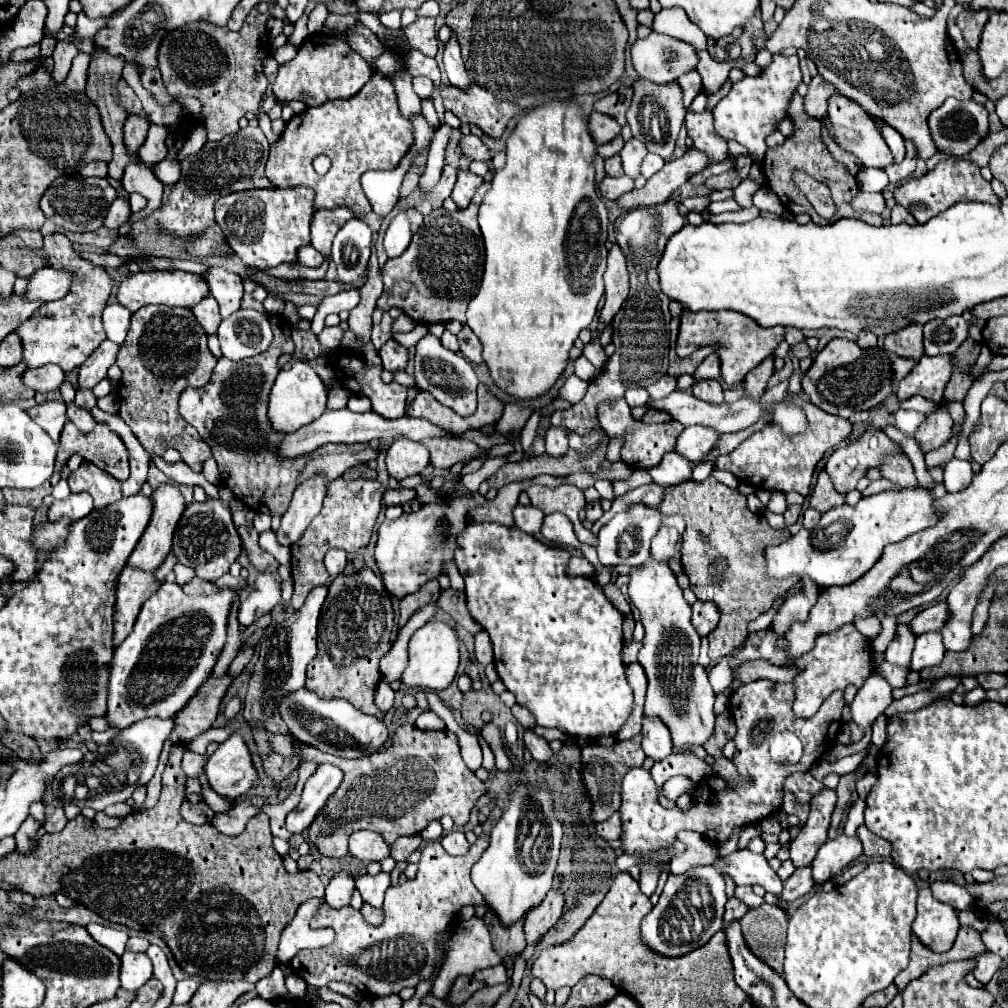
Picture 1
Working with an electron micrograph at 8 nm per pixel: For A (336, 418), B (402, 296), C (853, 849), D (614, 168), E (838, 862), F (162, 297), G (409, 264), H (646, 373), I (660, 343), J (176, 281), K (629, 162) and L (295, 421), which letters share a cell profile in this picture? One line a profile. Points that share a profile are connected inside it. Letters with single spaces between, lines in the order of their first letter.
A
B G
C E
D
F J
H I
K
L

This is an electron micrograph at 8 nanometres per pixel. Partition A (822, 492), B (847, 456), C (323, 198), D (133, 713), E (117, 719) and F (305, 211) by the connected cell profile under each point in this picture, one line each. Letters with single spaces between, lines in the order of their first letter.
A
B
C
D E
F

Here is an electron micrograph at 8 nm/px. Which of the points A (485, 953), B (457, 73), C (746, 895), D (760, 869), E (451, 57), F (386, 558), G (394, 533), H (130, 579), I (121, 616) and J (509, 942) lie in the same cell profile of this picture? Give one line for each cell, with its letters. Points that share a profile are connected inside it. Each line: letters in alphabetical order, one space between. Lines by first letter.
A
B E
C
D
F G
H I
J

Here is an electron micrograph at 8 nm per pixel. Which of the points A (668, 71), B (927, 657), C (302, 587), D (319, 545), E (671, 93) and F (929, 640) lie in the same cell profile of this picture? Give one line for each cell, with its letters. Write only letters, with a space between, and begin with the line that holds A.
A
B F
C D
E

